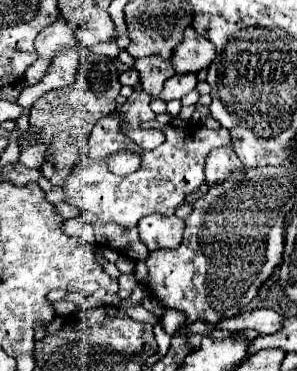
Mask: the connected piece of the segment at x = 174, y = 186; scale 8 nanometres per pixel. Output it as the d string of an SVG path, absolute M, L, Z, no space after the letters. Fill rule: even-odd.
M114 110L112 114L100 118L100 122L94 126L92 130L92 138L90 138L90 152L76 164L76 168L72 170L72 174L64 180L66 186L62 186L64 190L64 202L66 204L72 204L76 206L82 216L86 218L88 224L92 224L94 228L94 238L96 238L96 244L102 244L102 246L108 246L112 250L116 250L118 254L124 254L128 256L130 260L144 260L148 258L148 248L144 246L144 242L140 240L138 233L138 220L148 216L148 214L162 214L162 216L172 216L176 206L180 206L186 198L186 194L198 190L198 186L204 182L204 162L206 162L206 156L212 148L218 148L218 146L226 146L230 144L230 134L224 130L224 128L218 128L218 130L210 130L206 126L194 126L194 124L188 124L186 128L174 128L174 126L160 126L156 120L148 120L148 122L142 122L140 128L160 128L166 136L164 144L160 144L158 148L154 150L142 150L132 138L128 138L124 132L122 132L122 122L124 122L124 116ZM122 150L130 150L134 154L140 156L142 164L140 168L134 172L134 174L128 174L128 176L114 176L110 170L108 170L108 164L106 164L106 158L114 152L122 152Z

